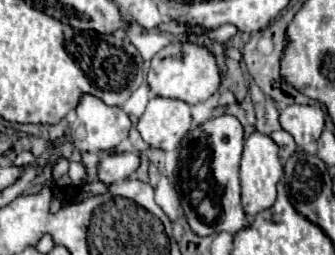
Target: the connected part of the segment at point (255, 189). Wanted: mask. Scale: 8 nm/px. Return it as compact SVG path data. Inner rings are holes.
M254 130L244 142L244 154L242 154L242 162L240 162L242 206L244 206L248 216L256 216L256 214L260 214L262 210L266 210L274 204L276 186L278 186L282 174L284 174L284 170L282 170L282 164L280 164L276 142L270 136Z

